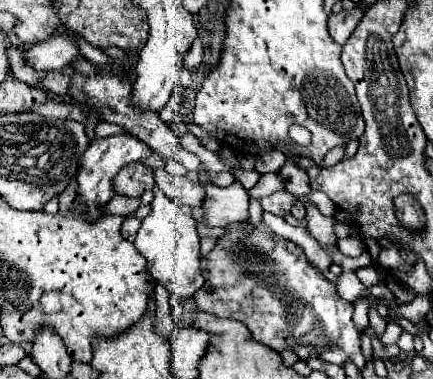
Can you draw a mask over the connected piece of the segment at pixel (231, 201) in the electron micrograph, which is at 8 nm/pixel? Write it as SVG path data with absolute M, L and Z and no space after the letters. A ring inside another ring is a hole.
M239 181L229 187L205 185L205 191L203 211L209 227L227 227L231 223L249 221L249 195Z

